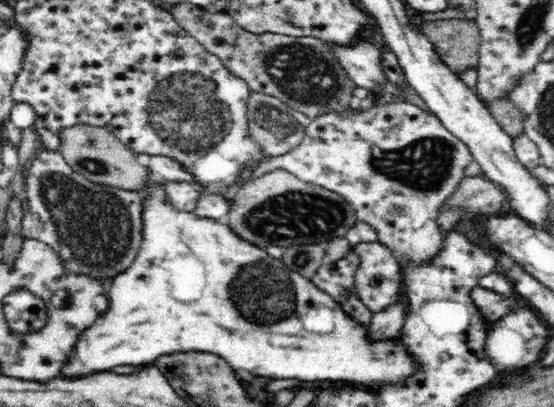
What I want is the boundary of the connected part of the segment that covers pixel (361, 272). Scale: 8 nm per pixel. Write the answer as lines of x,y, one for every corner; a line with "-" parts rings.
378,240
376,242
353,244
353,246
351,247
351,250
354,254
358,255
359,264
360,264
360,266
356,267
356,270
354,271
354,276
353,276
354,292
356,293
356,297
358,297
358,299
360,299
360,301
364,304
364,306
366,306
366,308
368,308
368,310
370,310
370,312
373,312
373,313
382,312
383,309
386,309
388,306
398,304
398,302
403,302
403,304
404,304
404,302
407,302
407,307
408,307
408,301
406,301
406,299
404,299
403,292
401,292
402,283
401,283
401,278
400,278
398,260
396,260
396,258
394,258
394,255
391,254
390,248
388,248
386,245
382,244

